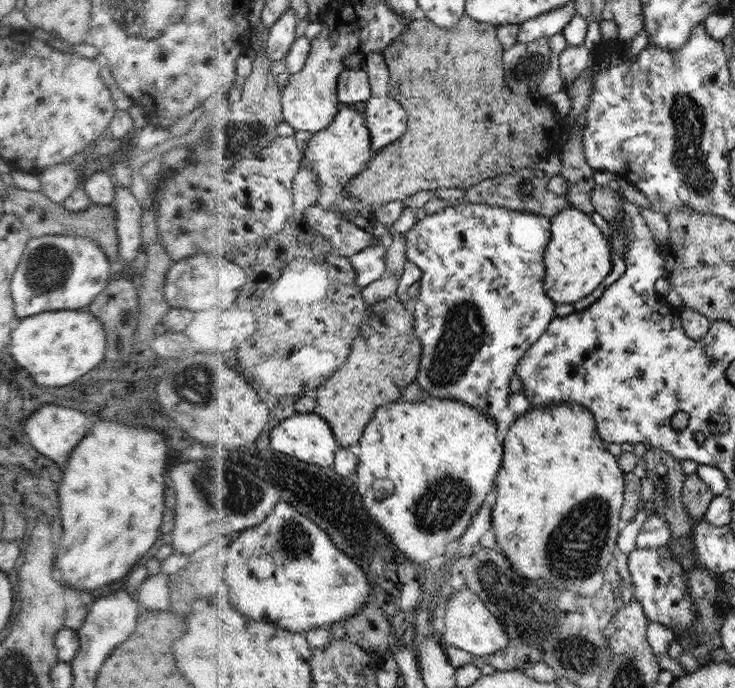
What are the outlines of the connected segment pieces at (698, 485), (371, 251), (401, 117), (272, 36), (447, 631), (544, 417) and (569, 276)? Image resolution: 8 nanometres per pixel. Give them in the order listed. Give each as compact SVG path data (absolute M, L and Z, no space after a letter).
M697 472L686 475L683 485L681 501L684 508L690 517L698 520L709 510L710 503L716 498L716 494Z
M378 244L351 257L358 272L358 286L365 289L389 273L388 252L388 247Z
M373 97L365 110L376 153L409 132L409 109L393 97Z
M290 8L288 12L279 20L269 33L266 42L268 44L267 54L269 60L284 62L292 51L292 47L297 38L297 28L299 25L298 12L294 8Z
M462 587L445 604L443 622L444 644L454 645L476 656L488 656L509 646L509 633L506 627L473 589Z
M566 401L562 404L552 404L546 408L531 407L526 414L517 416L510 426L504 440L504 458L501 462L501 470L498 471L498 480L495 484L498 487L498 495L492 507L492 524L494 535L496 535L496 549L502 555L507 556L513 572L518 577L526 580L543 581L547 586L562 584L570 588L560 588L560 590L570 590L580 597L598 597L601 589L605 586L605 571L609 567L614 548L616 548L616 538L618 538L618 524L620 524L620 508L625 502L625 476L618 468L618 462L613 453L606 450L606 444L600 440L600 433L597 431L596 417L584 408L583 404Z
M572 205L552 217L552 238L546 245L544 291L554 304L574 304L602 284L612 270L610 241L592 217Z

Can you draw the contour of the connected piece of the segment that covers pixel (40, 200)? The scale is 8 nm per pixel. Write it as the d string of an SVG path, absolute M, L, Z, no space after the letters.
M4 178L4 182L4 191L7 192L5 207L21 219L32 237L61 234L80 235L94 239L108 256L108 261L110 261L110 266L114 271L113 276L122 275L126 266L123 266L122 260L120 260L120 252L118 252L118 245L120 244L118 244L116 222L114 222L115 212L110 205L104 206L91 203L86 210L75 213L66 209L63 203L51 202L41 191L32 192L16 187L10 179L6 178Z

